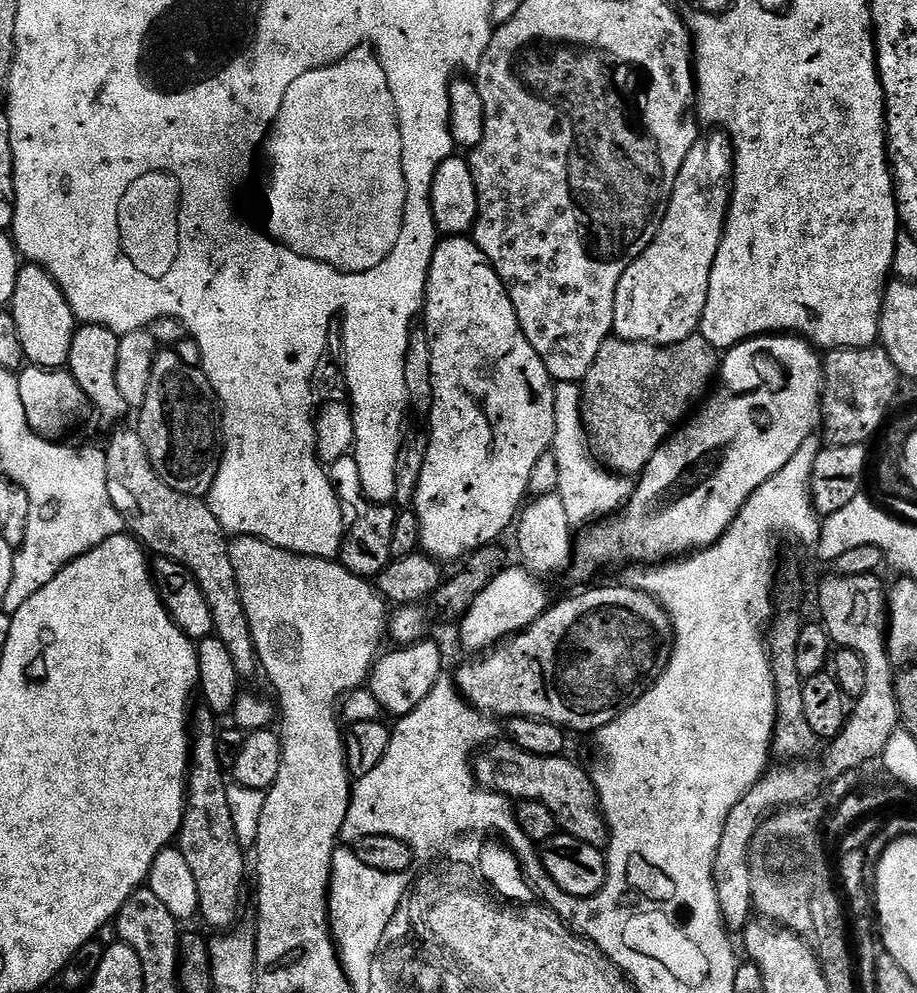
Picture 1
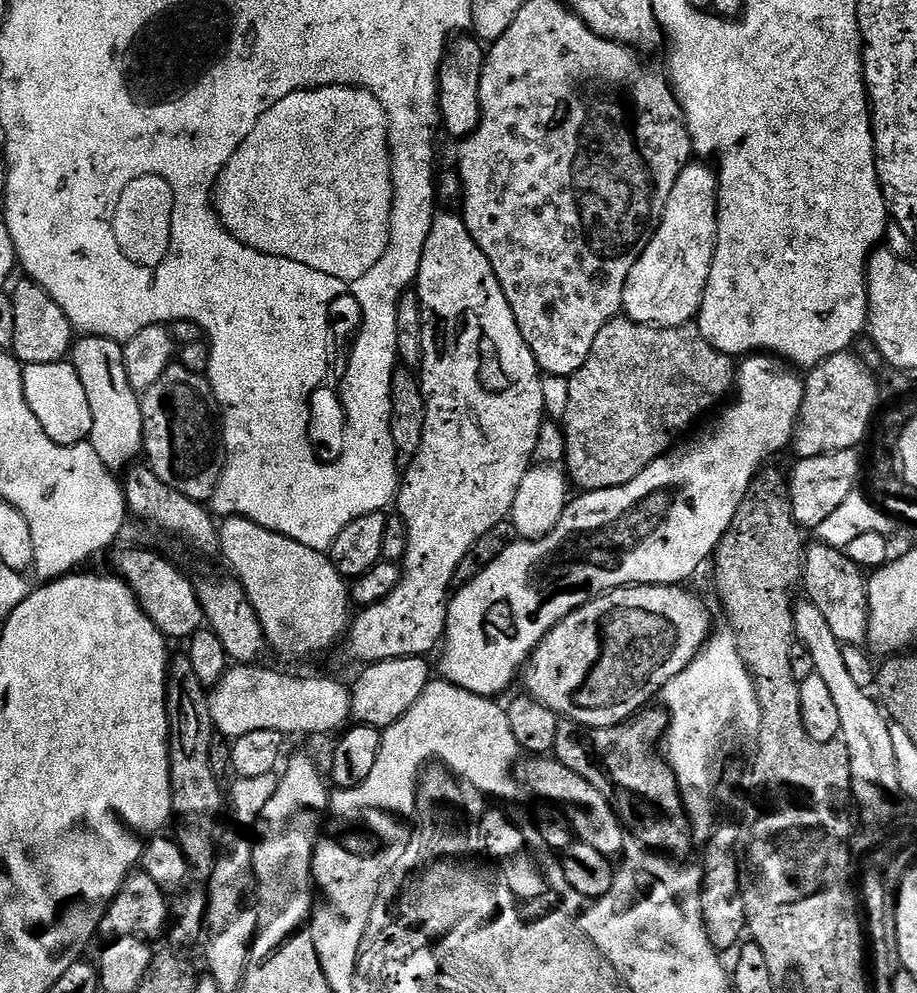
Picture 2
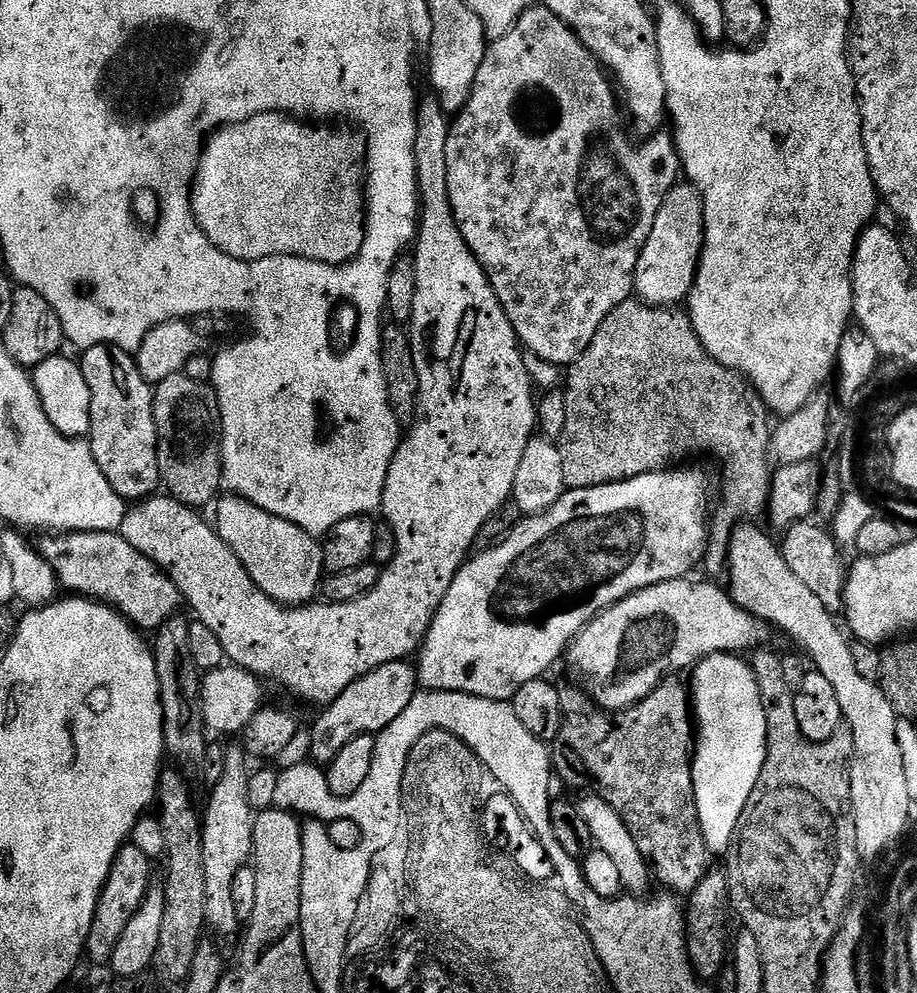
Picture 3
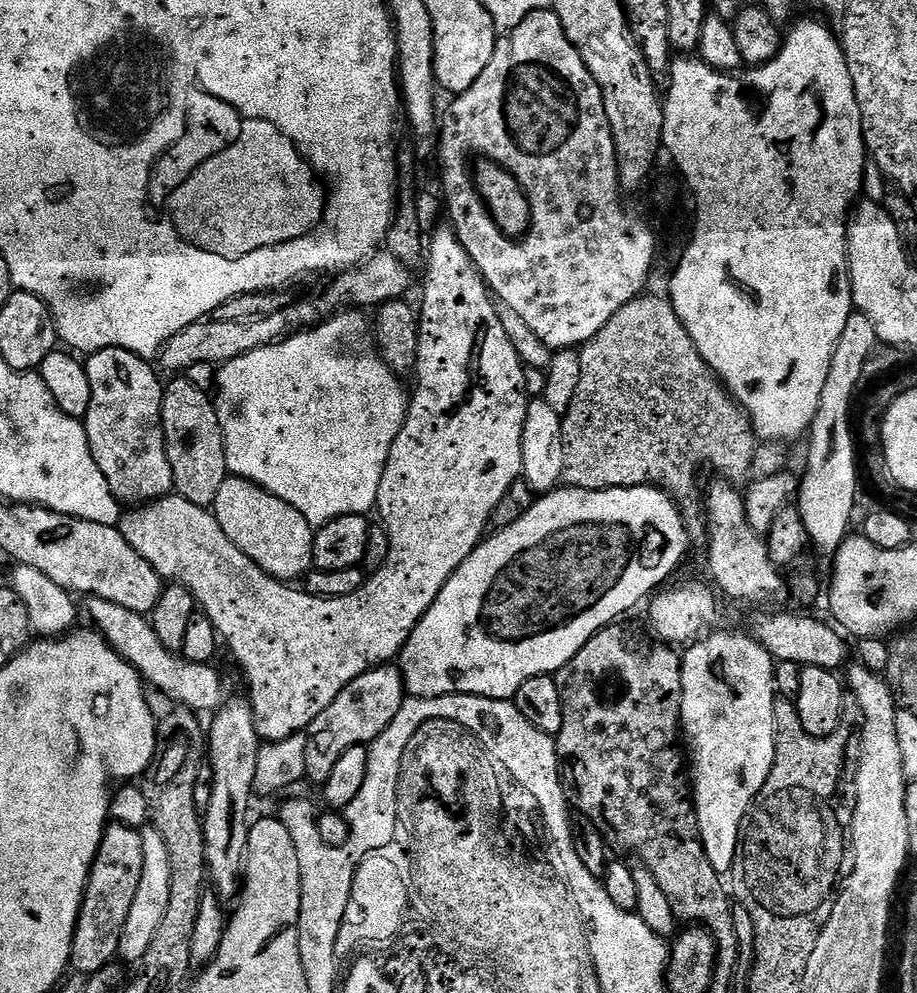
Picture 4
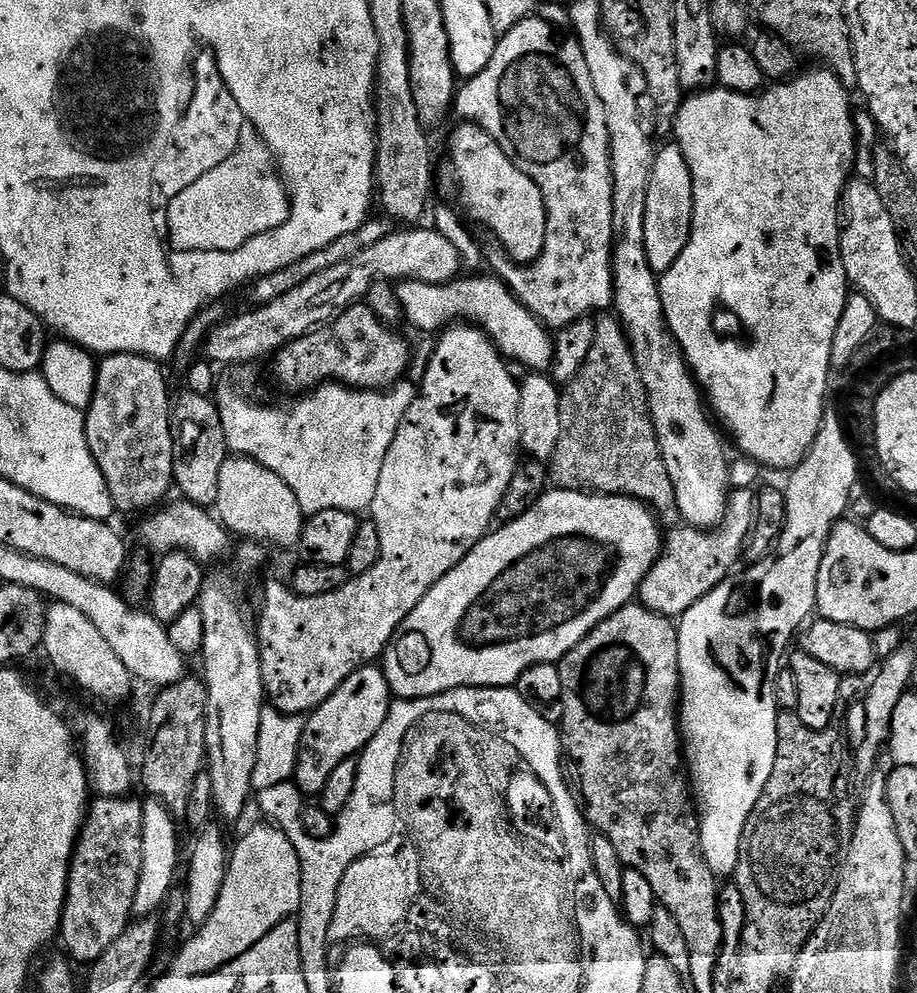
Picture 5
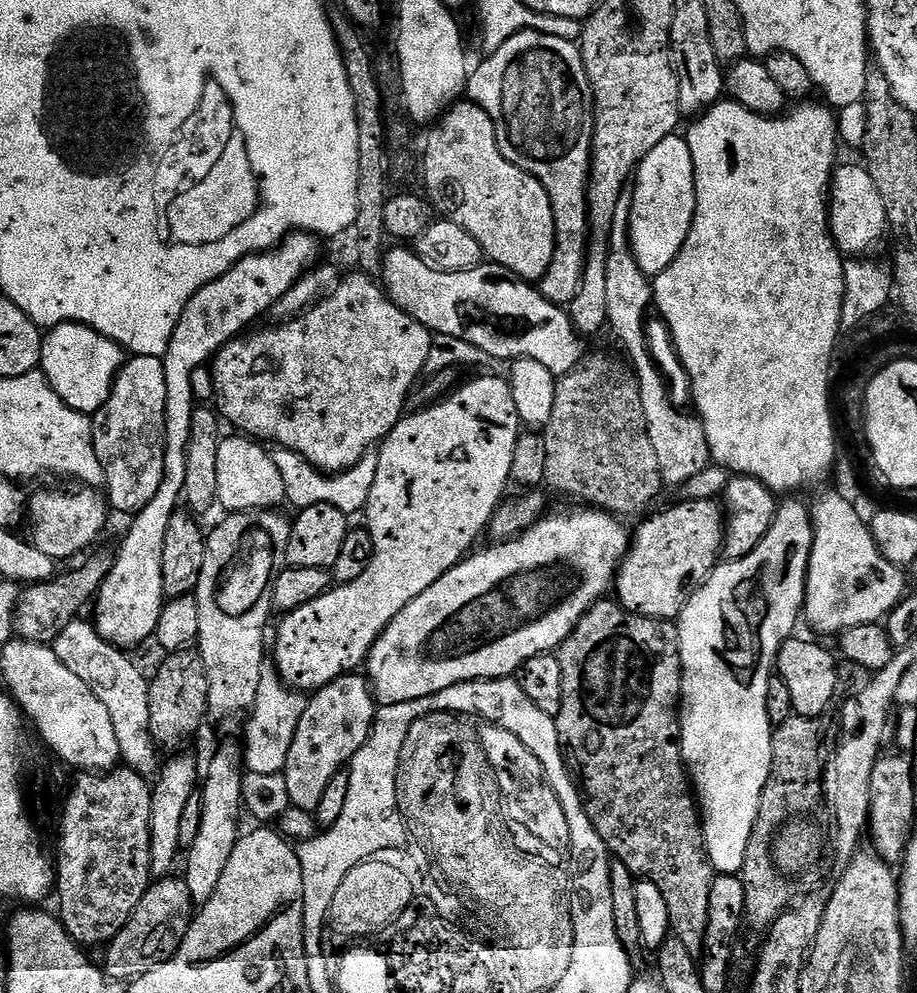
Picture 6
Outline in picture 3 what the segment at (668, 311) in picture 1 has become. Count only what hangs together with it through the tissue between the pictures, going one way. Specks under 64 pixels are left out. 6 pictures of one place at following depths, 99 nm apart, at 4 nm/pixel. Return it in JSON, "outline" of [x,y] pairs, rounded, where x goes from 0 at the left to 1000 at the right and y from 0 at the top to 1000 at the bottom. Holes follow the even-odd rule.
{"outline":[[[739,183],[726,195],[722,207],[718,207],[713,232],[709,232],[709,240],[704,240],[704,248],[696,260],[692,297],[712,310],[745,307],[755,295],[767,251],[768,204],[763,193],[755,185]]]}

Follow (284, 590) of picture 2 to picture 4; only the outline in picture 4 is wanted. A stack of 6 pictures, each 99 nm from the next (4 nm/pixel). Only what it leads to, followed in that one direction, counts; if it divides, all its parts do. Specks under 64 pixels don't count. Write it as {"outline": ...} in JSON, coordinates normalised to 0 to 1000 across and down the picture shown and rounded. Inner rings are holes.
{"outline":[[[255,478],[242,485],[242,493],[238,493],[238,502],[233,502],[230,517],[236,521],[238,530],[242,530],[242,538],[268,558],[292,580],[311,586],[323,586],[333,578],[341,575],[340,541],[341,529],[334,526],[316,506],[308,506],[299,497],[294,497],[272,483]]]}

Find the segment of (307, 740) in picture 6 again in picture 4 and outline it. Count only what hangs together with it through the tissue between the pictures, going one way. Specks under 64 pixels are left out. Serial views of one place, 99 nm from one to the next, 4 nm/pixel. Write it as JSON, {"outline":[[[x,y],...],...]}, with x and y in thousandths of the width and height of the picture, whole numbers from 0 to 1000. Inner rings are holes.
{"outline":[[[435,672],[405,673],[399,679],[386,683],[386,687],[372,695],[369,703],[364,703],[364,707],[360,707],[342,727],[338,727],[334,747],[335,789],[353,791],[356,783],[360,783],[360,775],[364,775],[364,767],[369,767],[382,751],[400,751],[410,745],[412,739],[430,727],[430,719],[434,719],[442,704],[441,685],[436,682]]]}

